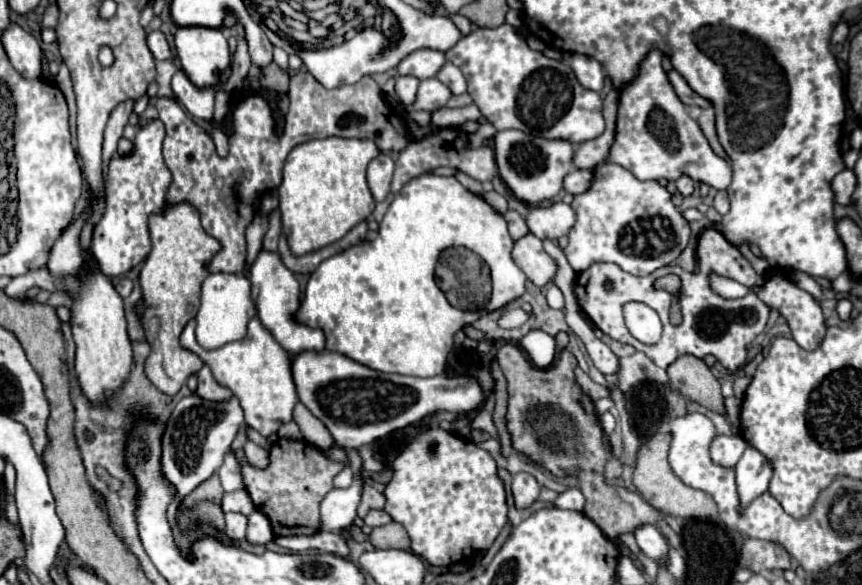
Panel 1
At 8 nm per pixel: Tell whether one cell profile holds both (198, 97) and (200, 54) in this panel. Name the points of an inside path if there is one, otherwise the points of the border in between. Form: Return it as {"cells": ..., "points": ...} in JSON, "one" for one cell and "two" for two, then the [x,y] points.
{"cells":"two","points":[[180,68],[185,71],[185,74],[195,86],[209,87],[218,82],[219,76],[224,69],[231,66]]}

